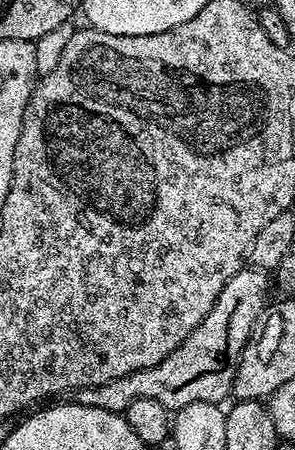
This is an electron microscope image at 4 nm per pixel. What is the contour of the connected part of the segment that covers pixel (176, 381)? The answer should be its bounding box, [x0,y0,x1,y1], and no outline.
[74,269,268,414]

